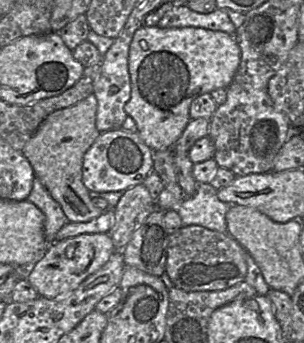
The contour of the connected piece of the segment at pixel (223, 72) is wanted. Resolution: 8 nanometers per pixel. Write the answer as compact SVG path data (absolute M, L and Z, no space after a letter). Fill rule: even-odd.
M141 26L132 38L129 48L128 70L131 97L124 110L136 123L141 140L152 150L171 149L191 120L192 101L205 93L227 88L240 65L241 50L234 35L198 27L160 28Z

